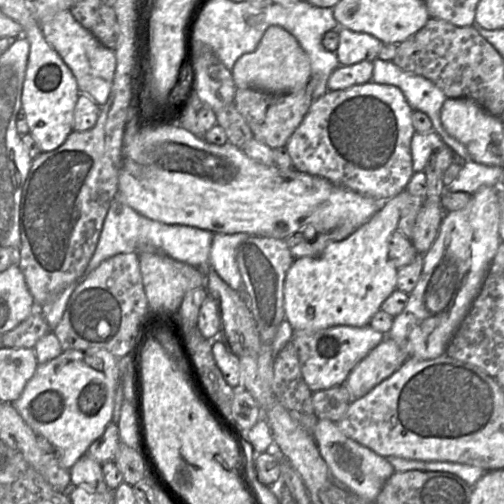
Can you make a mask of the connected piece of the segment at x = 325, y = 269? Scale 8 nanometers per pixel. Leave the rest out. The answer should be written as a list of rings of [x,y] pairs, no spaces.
[[[406,190],[402,191],[400,194],[388,199],[385,202],[381,203],[380,209],[377,213],[363,226],[354,231],[347,238],[338,241],[332,242],[326,246],[324,251],[319,256],[306,256],[302,258],[295,259],[290,266],[289,270],[286,273],[284,281],[284,310],[285,310],[285,319],[289,321],[293,330],[322,330],[332,326],[346,325],[352,327],[363,327],[370,323],[371,318],[378,312],[381,308],[382,303],[397,289],[397,270],[390,262],[388,258],[388,245],[389,238],[395,230],[398,230],[398,222],[401,217],[402,212],[413,202],[413,198],[422,198],[414,197],[410,195]]]

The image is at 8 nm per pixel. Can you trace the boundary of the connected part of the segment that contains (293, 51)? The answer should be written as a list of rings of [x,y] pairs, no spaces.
[[[270,26],[257,48],[240,56],[231,72],[236,88],[256,89],[271,94],[292,94],[307,86],[311,79],[311,64],[293,35],[280,26]]]

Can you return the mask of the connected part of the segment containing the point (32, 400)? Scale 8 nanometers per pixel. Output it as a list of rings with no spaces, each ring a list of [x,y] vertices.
[[[65,350],[46,363],[38,363],[34,375],[26,384],[22,394],[12,404],[38,437],[44,437],[54,446],[61,465],[70,470],[112,422],[116,382],[117,357],[107,350]]]

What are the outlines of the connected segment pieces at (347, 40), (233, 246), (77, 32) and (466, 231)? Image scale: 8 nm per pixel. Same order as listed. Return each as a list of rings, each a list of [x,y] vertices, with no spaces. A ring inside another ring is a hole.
[[[338,28],[339,44],[335,51],[337,59],[342,66],[349,66],[361,61],[372,62],[378,58],[383,43],[374,36],[354,32],[347,28]]]
[[[215,233],[210,249],[210,267],[233,290],[242,290],[242,281],[236,260],[237,249],[250,235],[246,233]]]
[[[70,10],[60,11],[48,21],[41,22],[41,28],[46,42],[73,73],[80,93],[87,94],[98,106],[104,106],[111,92],[116,69],[114,51],[105,47],[77,22]]]
[[[500,186],[482,187],[472,194],[466,207],[444,214],[434,243],[422,255],[423,267],[419,280],[409,294],[403,311],[394,317],[393,325],[386,335],[393,339],[409,358],[431,360],[445,354],[448,344],[470,310],[501,242],[499,196]]]

